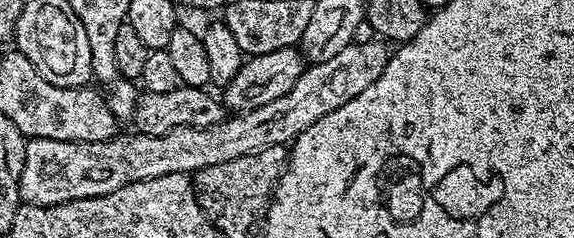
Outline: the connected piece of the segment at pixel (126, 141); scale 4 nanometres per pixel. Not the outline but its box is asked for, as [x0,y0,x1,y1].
[20,40,391,205]

